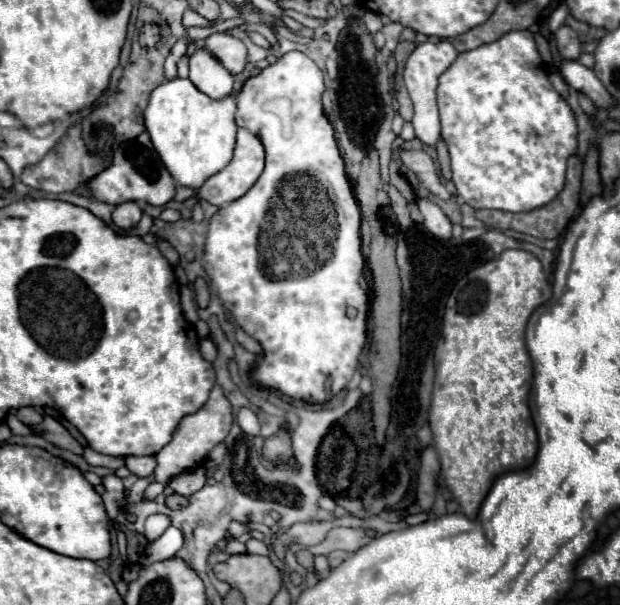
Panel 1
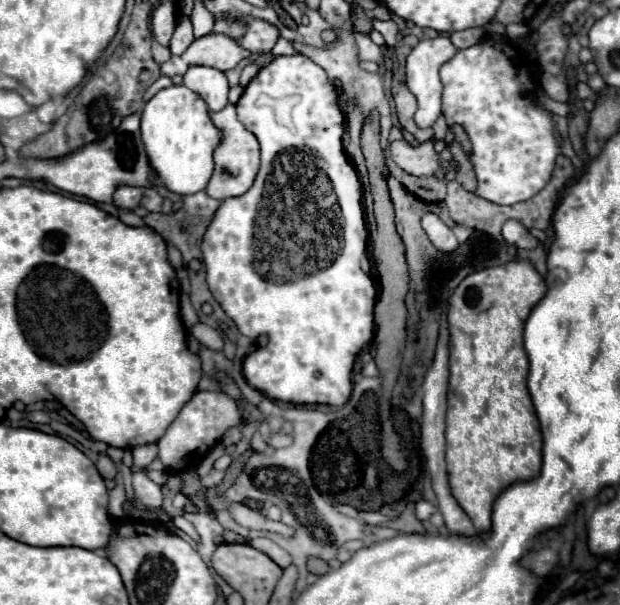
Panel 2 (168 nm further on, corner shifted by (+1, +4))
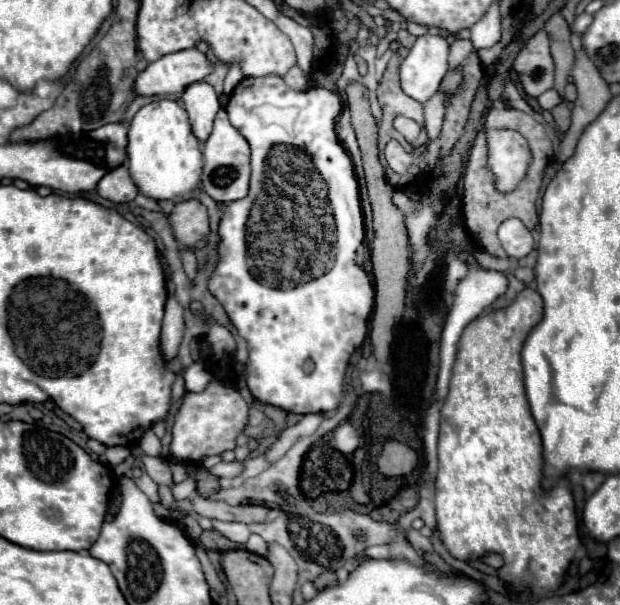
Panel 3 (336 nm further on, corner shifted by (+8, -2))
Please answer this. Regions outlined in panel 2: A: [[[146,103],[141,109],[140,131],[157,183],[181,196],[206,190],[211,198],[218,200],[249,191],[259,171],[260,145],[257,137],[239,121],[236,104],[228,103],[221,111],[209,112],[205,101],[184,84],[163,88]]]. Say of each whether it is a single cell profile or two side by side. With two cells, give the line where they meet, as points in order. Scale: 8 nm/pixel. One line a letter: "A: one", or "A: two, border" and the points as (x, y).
A: two, border (210, 112), (210, 119), (219, 132), (219, 140), (212, 153), (213, 169), (206, 189)

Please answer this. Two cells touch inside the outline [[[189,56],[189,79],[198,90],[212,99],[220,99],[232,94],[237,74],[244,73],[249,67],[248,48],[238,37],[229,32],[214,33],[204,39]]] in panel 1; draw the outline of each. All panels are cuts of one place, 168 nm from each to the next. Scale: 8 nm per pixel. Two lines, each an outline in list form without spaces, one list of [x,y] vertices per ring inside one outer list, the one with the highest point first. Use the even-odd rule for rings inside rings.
[[[229,32],[214,33],[204,39],[202,44],[215,57],[220,60],[220,63],[228,69],[233,76],[244,73],[244,67],[249,67],[248,48],[238,37]]]
[[[198,45],[189,56],[189,79],[198,90],[212,99],[232,94],[235,76],[220,63],[214,53]]]

